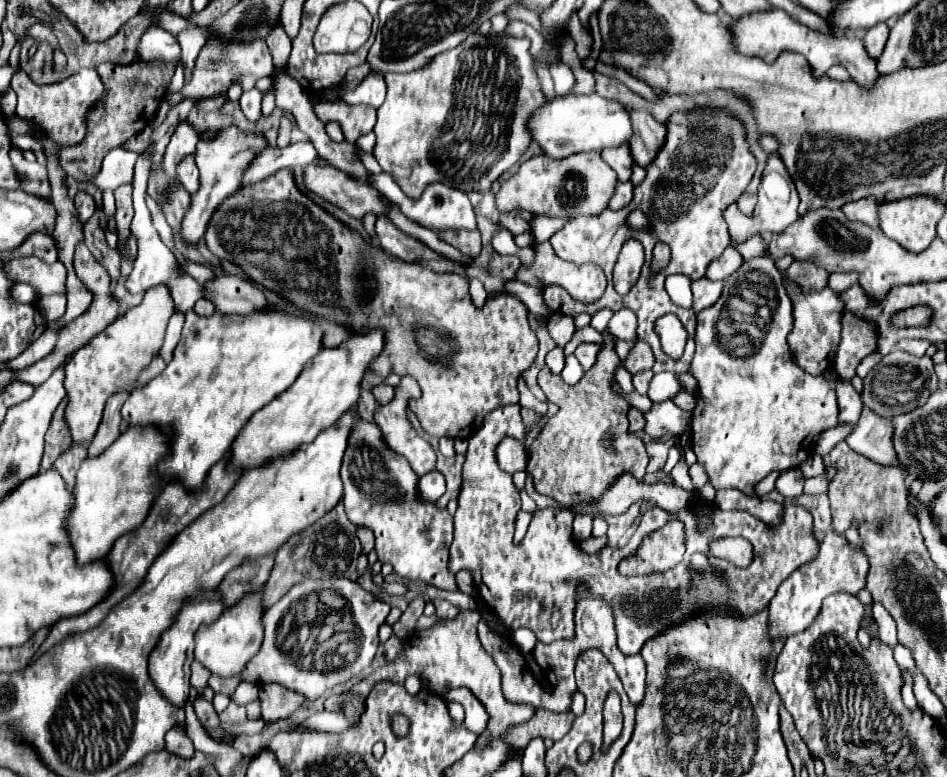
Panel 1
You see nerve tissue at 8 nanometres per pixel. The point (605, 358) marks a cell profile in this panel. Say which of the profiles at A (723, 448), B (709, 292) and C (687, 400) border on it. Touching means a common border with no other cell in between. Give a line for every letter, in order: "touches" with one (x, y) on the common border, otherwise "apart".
A: apart
B: apart
C: apart

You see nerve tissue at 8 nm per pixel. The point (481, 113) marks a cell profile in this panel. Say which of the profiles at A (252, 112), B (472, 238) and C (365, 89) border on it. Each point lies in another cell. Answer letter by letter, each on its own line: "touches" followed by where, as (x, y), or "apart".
A: apart
B: apart
C: touches (386, 92)

